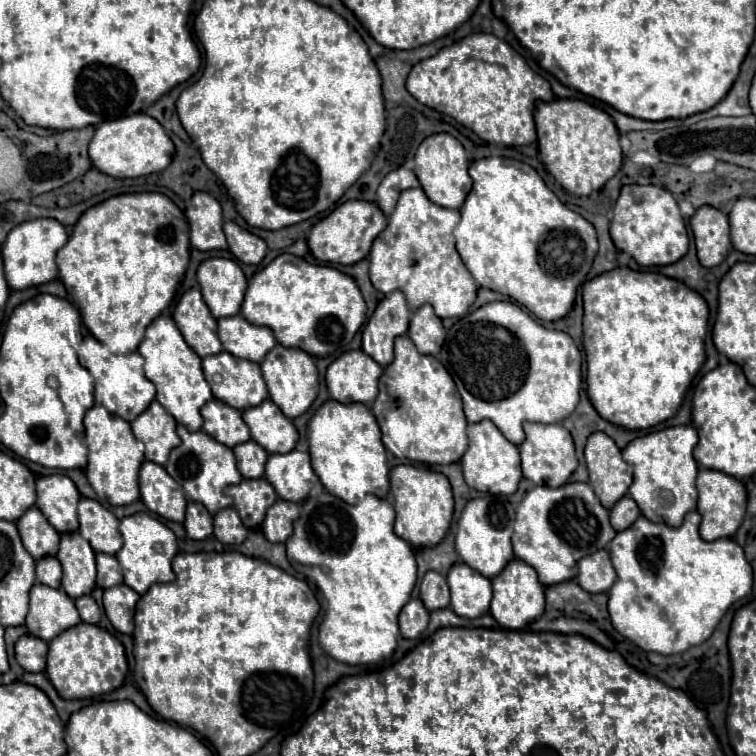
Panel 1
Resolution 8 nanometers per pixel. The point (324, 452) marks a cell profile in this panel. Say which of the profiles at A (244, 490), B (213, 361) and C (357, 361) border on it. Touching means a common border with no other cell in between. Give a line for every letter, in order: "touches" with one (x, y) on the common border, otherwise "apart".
A: apart
B: apart
C: touches (350, 401)

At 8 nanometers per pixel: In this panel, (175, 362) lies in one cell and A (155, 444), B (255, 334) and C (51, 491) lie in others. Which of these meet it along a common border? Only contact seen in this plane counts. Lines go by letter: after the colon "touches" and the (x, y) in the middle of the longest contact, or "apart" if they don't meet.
A: touches (166, 410)
B: apart
C: apart

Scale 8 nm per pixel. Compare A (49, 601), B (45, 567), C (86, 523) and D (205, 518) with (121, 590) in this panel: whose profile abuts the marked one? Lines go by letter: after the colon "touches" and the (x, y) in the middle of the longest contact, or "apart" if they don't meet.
A: apart
B: apart
C: apart
D: apart

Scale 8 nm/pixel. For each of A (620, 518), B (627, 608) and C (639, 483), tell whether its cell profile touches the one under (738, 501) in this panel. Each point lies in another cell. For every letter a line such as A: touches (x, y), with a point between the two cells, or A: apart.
A: apart
B: touches (699, 530)
C: touches (697, 488)

